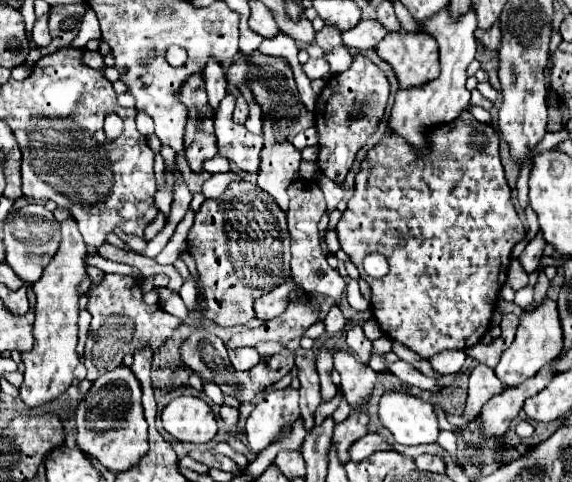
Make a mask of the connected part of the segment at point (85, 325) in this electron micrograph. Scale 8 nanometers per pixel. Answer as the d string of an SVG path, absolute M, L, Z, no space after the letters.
M86 309L79 312L79 344L77 344L77 354L79 354L79 358L83 358L83 352L85 352L85 340L87 340L87 336L90 336L89 327L91 318L91 314Z

